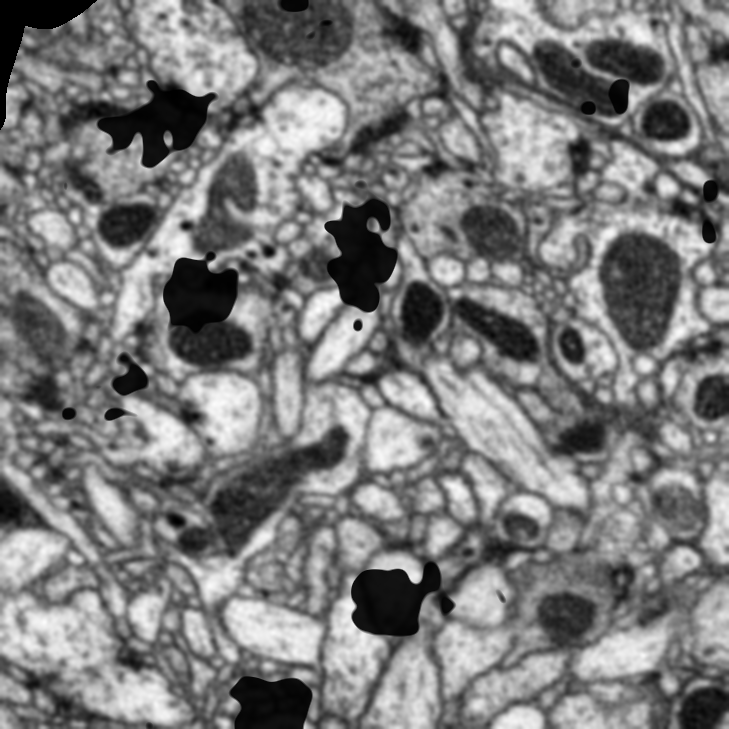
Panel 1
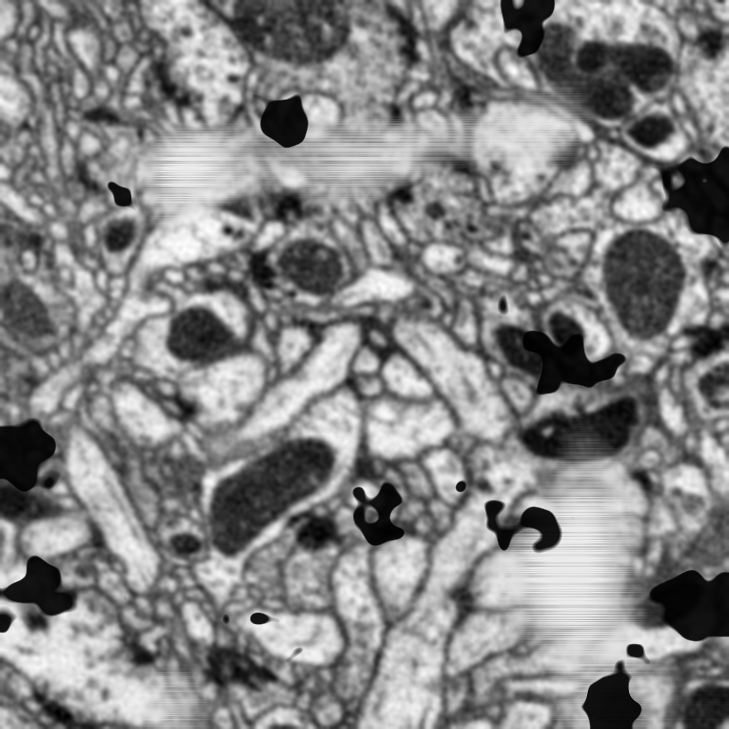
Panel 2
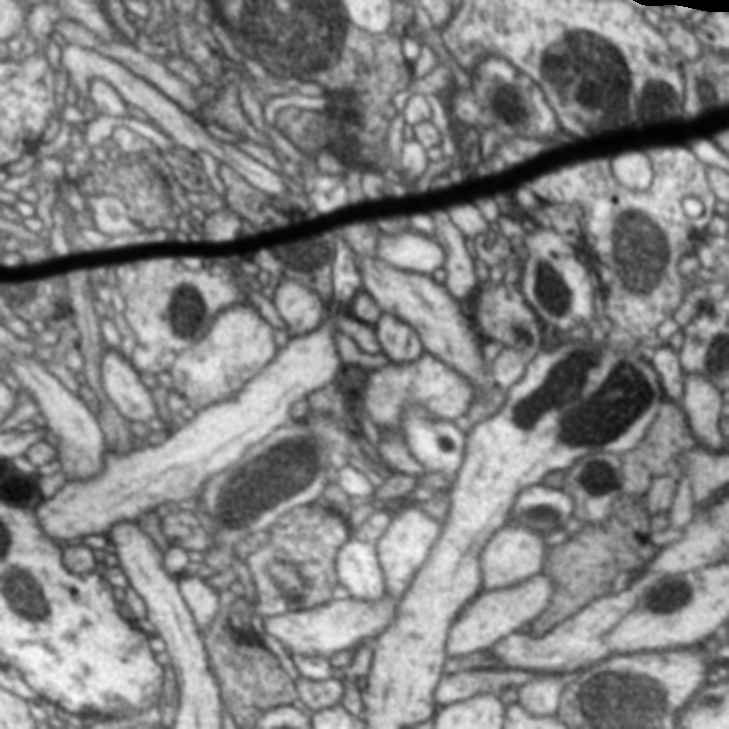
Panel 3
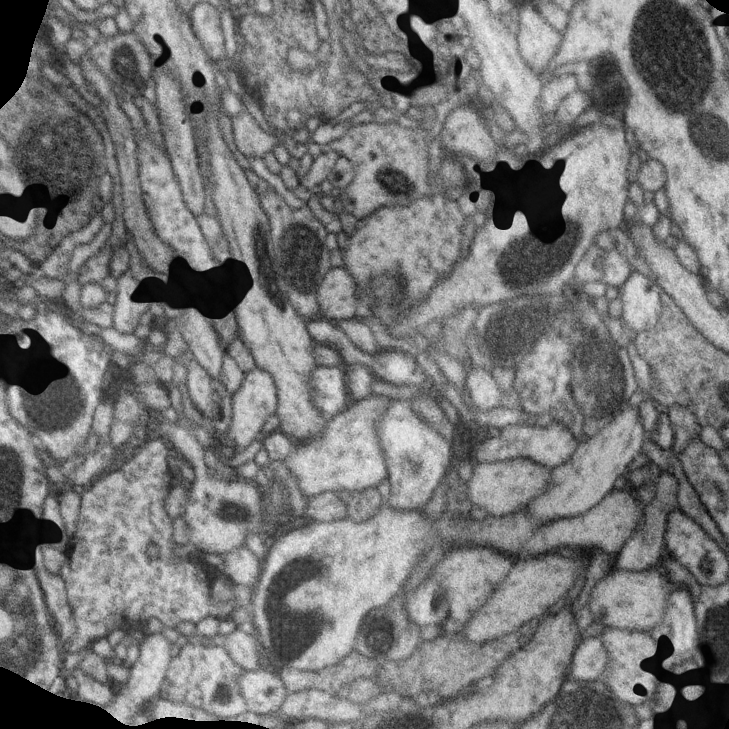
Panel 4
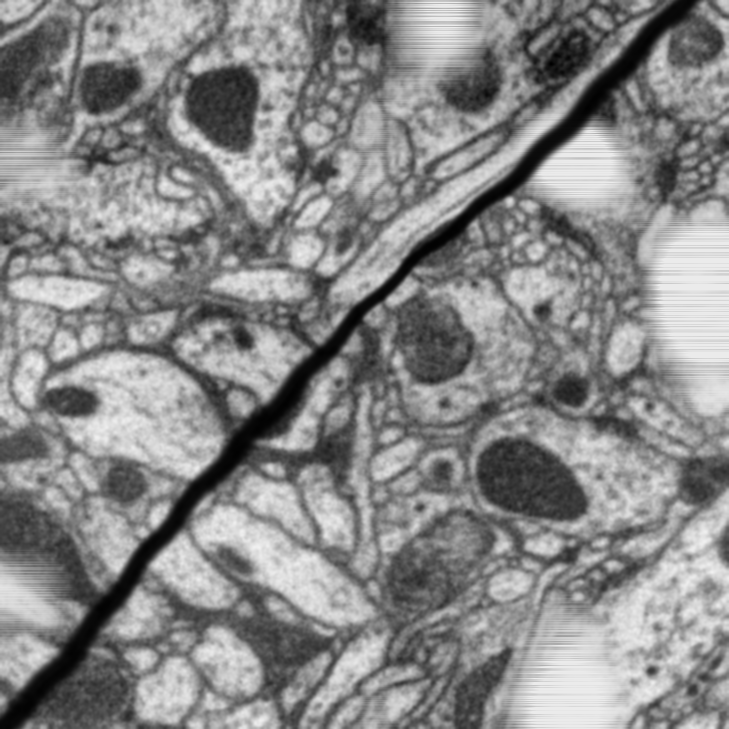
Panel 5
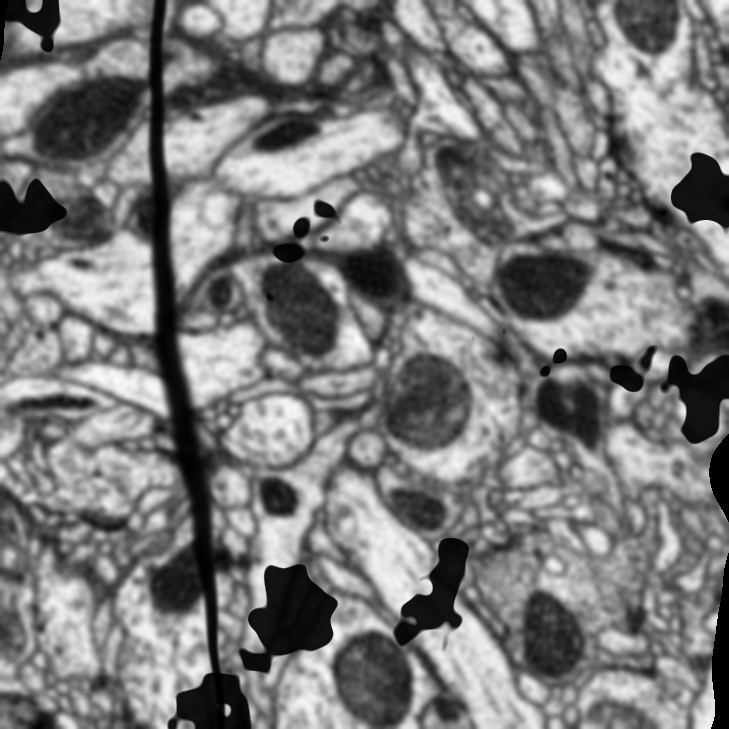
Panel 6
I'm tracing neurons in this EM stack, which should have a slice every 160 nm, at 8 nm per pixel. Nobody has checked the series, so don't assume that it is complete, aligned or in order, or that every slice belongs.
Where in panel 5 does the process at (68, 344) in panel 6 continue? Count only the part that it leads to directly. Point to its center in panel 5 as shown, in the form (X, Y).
(65, 349)

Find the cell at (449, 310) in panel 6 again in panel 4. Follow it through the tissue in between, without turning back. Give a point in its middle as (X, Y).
(487, 396)

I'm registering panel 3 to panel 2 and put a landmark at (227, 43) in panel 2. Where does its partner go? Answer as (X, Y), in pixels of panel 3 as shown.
(230, 59)

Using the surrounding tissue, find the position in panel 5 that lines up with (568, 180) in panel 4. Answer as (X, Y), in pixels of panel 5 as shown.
(608, 479)

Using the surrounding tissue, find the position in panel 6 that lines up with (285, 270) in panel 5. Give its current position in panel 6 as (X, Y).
(216, 451)

